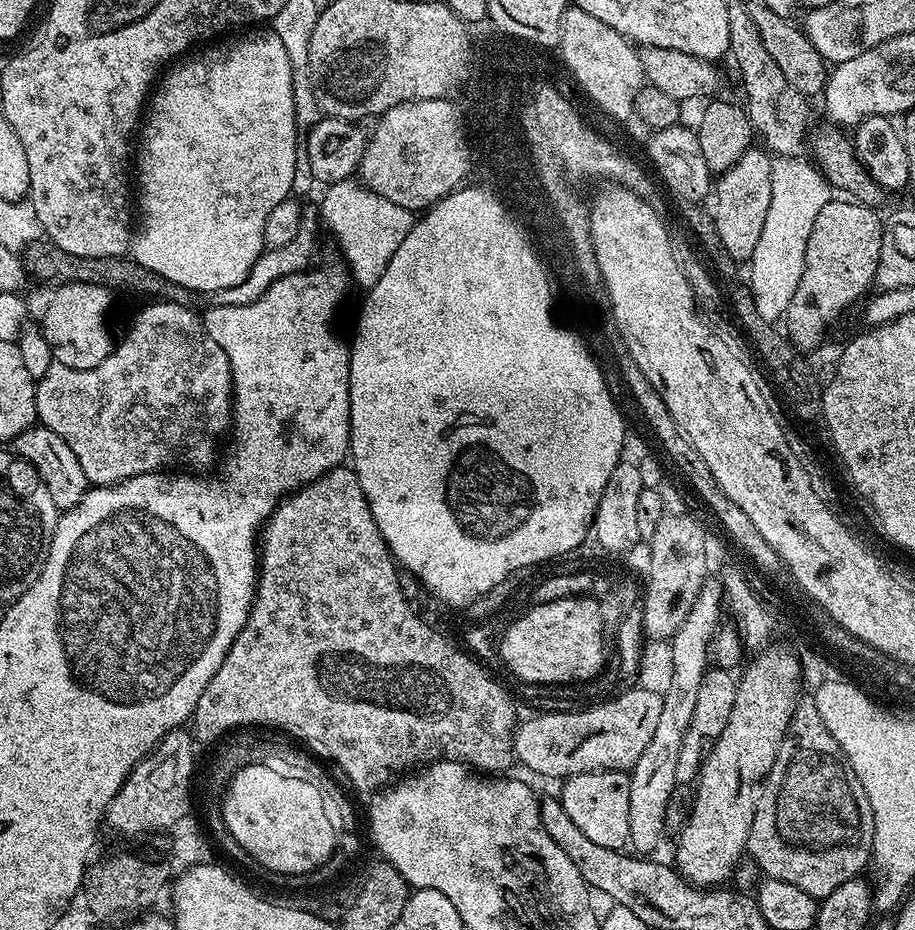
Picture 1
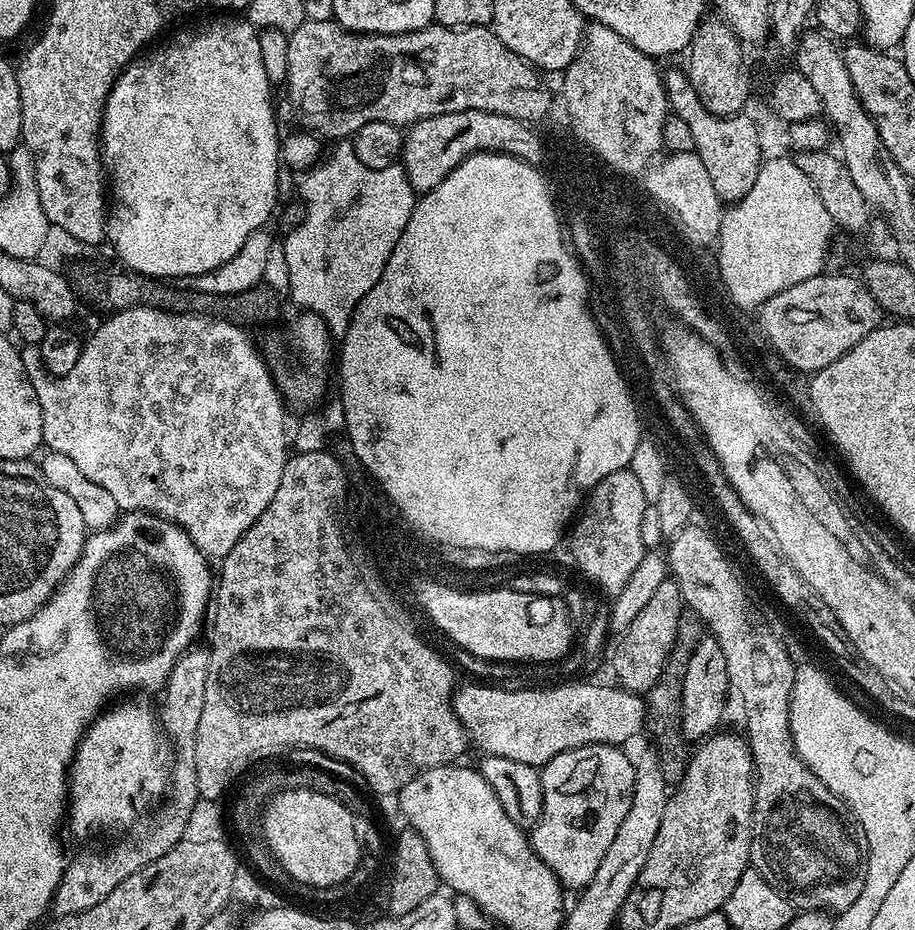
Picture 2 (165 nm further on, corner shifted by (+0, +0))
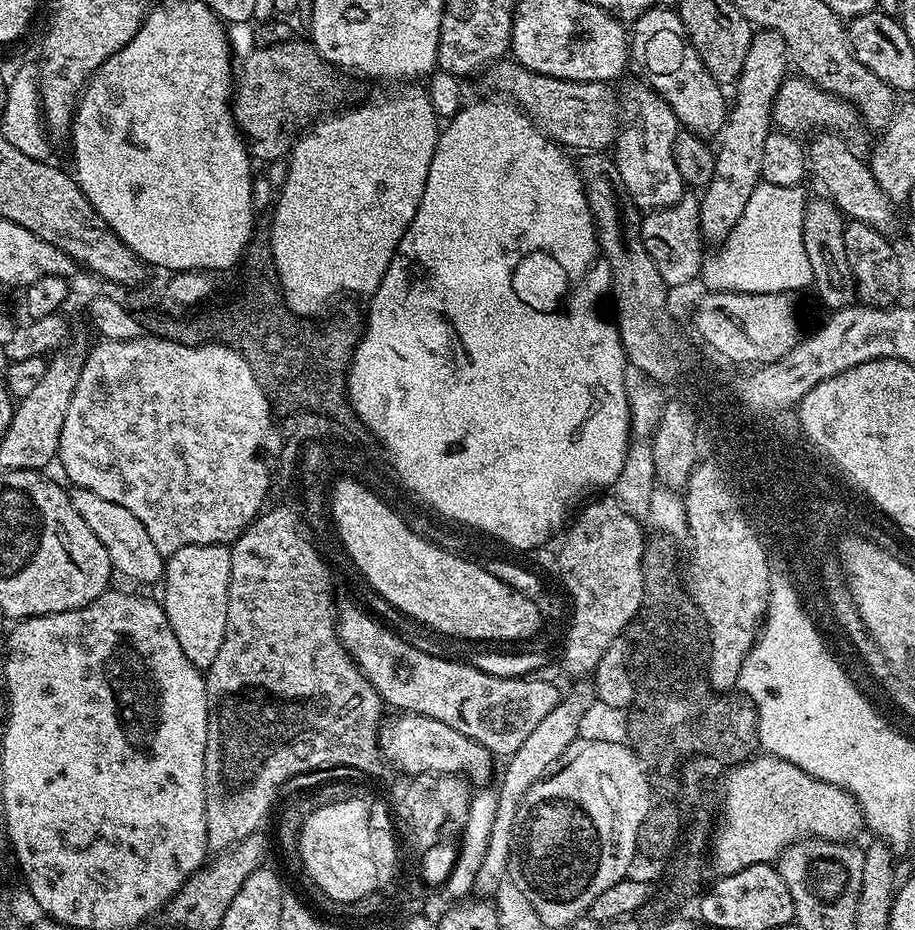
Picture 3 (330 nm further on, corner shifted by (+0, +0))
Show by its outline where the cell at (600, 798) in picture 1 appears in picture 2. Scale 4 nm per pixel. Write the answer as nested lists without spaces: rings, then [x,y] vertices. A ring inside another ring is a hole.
[[[587,744],[543,765],[544,809],[539,822],[531,825],[530,847],[563,887],[582,890],[592,881],[630,810],[636,766],[624,751],[615,744]]]

